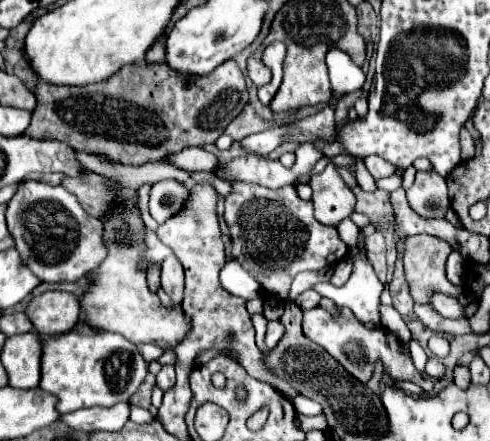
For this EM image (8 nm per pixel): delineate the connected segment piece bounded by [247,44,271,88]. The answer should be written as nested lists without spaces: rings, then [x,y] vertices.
[[[263,44],[263,46],[247,60],[247,72],[249,72],[249,78],[251,78],[251,82],[253,82],[257,88],[261,88],[263,84],[267,84],[269,78],[271,78],[269,68],[267,68],[267,66],[263,64],[263,60],[261,60],[263,48],[265,48],[265,44]]]

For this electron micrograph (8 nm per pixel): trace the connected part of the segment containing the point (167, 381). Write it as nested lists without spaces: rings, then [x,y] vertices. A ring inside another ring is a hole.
[[[163,366],[161,372],[157,374],[157,386],[167,392],[175,386],[175,368],[173,366]]]

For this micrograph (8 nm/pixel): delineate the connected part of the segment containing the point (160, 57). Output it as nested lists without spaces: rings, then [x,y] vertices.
[[[159,40],[153,44],[153,48],[147,52],[145,62],[163,62],[165,60],[165,42]]]

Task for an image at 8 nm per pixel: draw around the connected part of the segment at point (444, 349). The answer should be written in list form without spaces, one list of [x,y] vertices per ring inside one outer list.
[[[440,333],[433,335],[428,342],[429,349],[438,358],[444,357],[445,353],[449,352],[449,346],[449,341]]]

